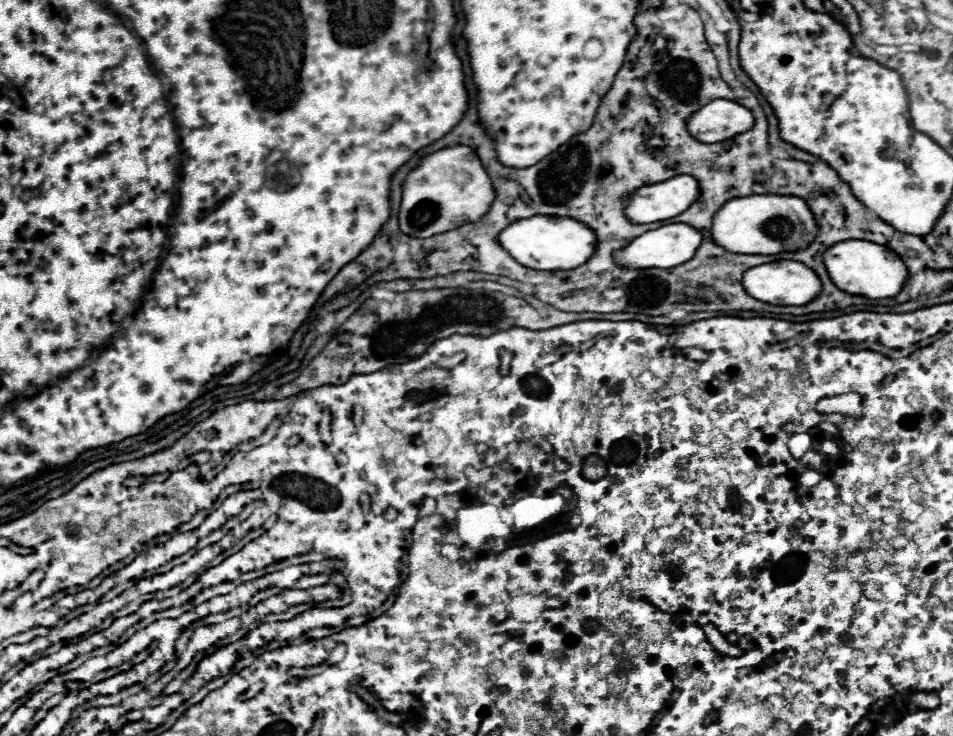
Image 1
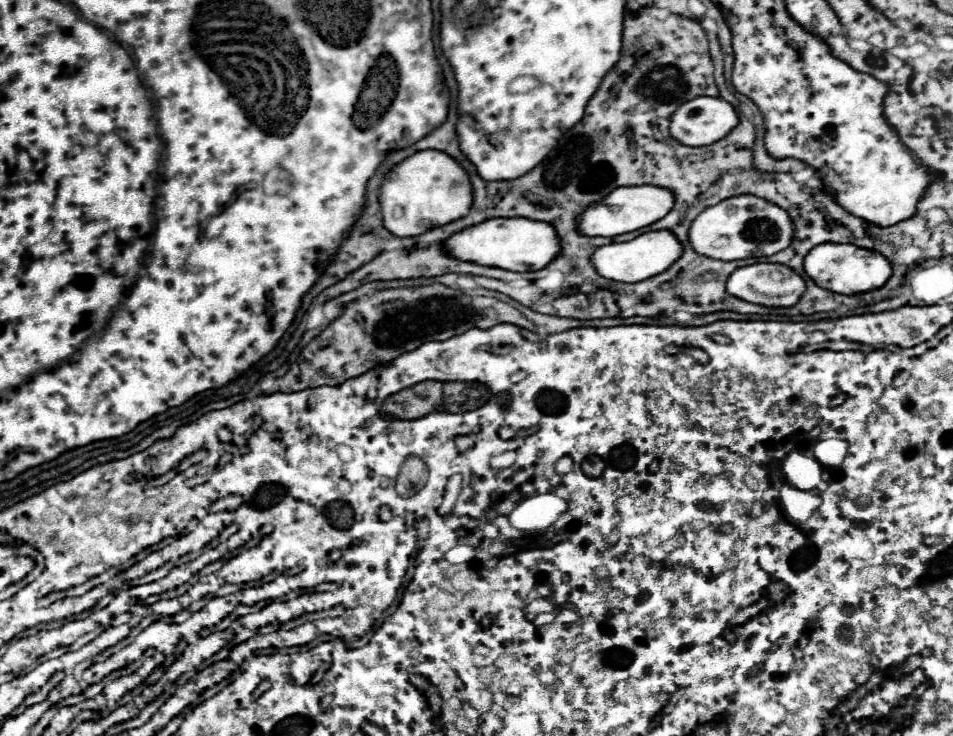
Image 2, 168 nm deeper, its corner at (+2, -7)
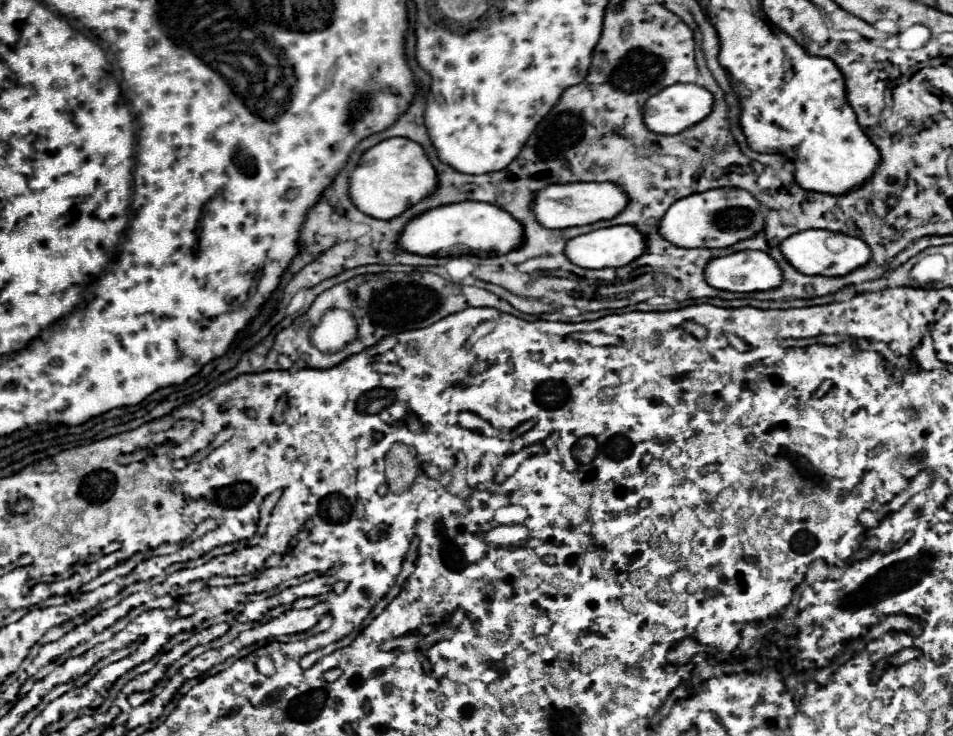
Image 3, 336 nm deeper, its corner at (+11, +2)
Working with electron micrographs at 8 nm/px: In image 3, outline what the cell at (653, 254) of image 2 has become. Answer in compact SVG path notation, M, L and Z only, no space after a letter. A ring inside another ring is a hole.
M614 225L590 231L586 235L578 235L570 239L564 247L564 255L578 267L584 269L604 269L604 267L622 267L632 263L636 257L644 253L644 235L640 235L634 227Z

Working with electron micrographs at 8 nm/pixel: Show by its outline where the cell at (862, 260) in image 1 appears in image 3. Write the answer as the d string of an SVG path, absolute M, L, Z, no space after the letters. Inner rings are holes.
M826 229L798 231L780 243L780 251L788 259L788 263L794 269L798 269L800 273L804 273L804 275L826 275L826 277L846 275L846 273L862 267L870 259L870 249L862 239L850 237L844 233L826 231Z

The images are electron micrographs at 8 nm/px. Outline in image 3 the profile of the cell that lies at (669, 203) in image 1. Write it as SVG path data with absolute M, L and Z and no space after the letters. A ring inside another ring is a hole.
M554 183L534 193L534 219L546 229L566 229L574 225L588 225L602 219L616 217L626 205L628 197L614 183Z

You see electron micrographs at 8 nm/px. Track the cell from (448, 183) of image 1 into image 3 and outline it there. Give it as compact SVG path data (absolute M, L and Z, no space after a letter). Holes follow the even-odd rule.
M392 137L364 151L350 175L348 195L362 213L376 219L392 219L404 213L408 205L424 199L432 187L436 187L436 171L432 171L432 165L424 159L424 149L410 139Z

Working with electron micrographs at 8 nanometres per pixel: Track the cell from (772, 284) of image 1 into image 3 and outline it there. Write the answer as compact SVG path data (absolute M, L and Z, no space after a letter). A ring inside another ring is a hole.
M738 251L710 259L704 277L708 285L736 293L768 291L782 283L780 267L764 251Z

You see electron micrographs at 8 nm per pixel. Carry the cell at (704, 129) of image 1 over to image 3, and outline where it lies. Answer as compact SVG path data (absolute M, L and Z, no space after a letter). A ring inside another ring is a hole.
M674 83L656 95L648 97L644 103L644 123L650 131L660 135L676 135L698 121L702 121L712 111L712 93L696 83Z

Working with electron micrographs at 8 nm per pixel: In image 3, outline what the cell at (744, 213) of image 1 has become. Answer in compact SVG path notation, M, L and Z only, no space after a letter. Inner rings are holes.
M736 187L710 189L678 199L658 221L658 233L676 247L730 247L764 229L764 211L756 199Z

